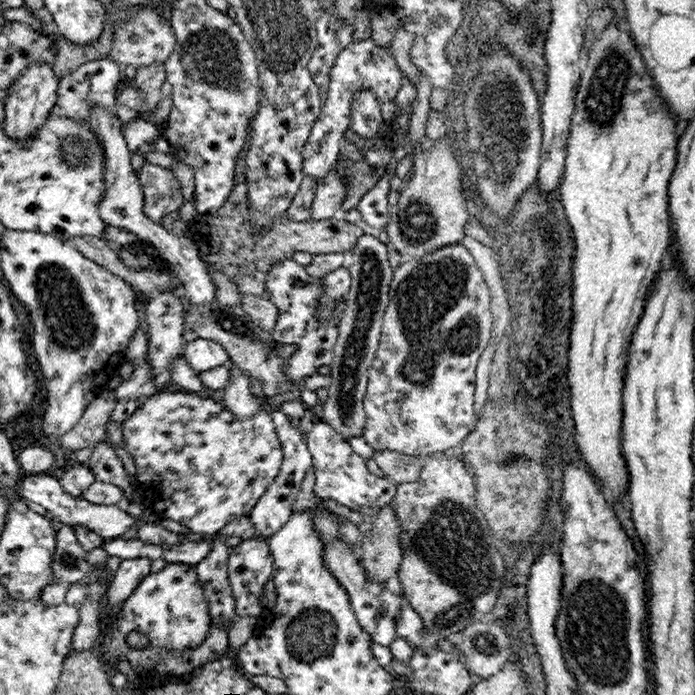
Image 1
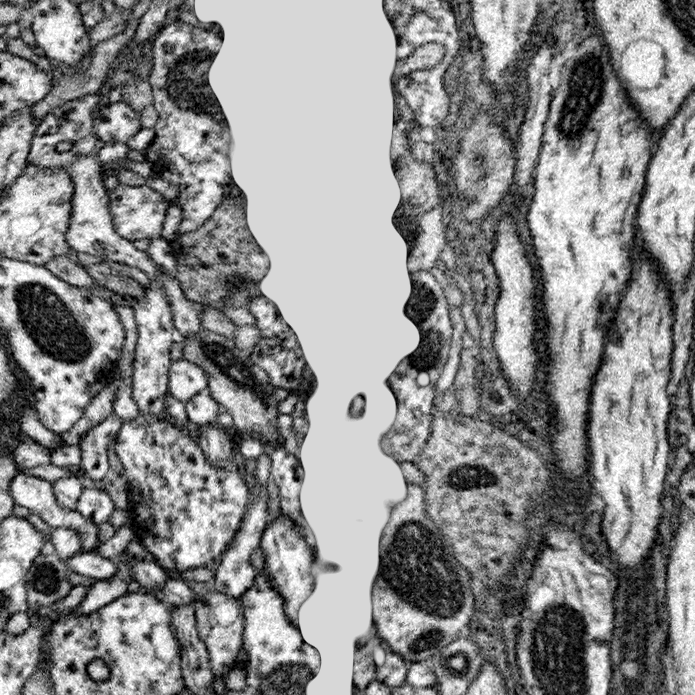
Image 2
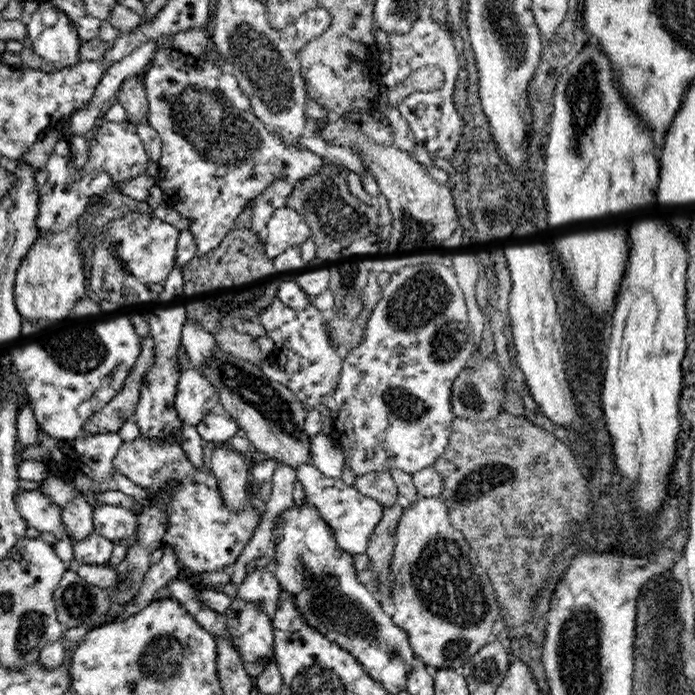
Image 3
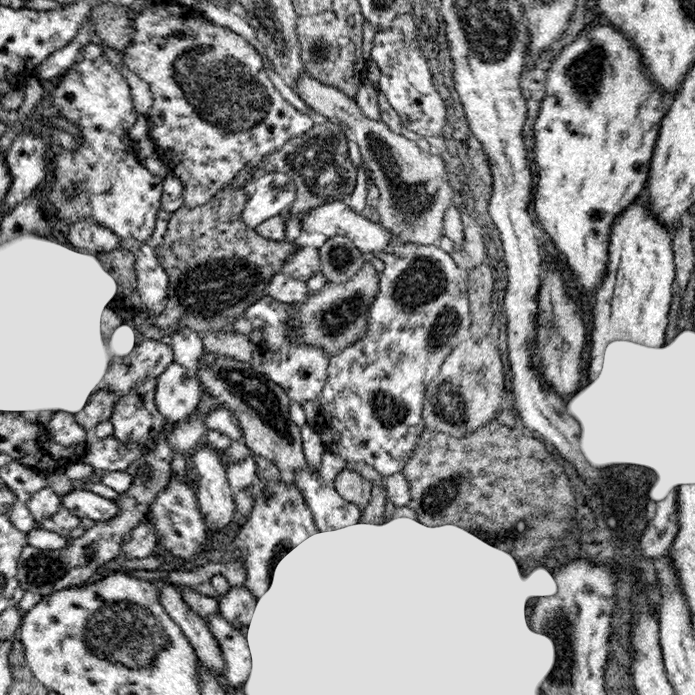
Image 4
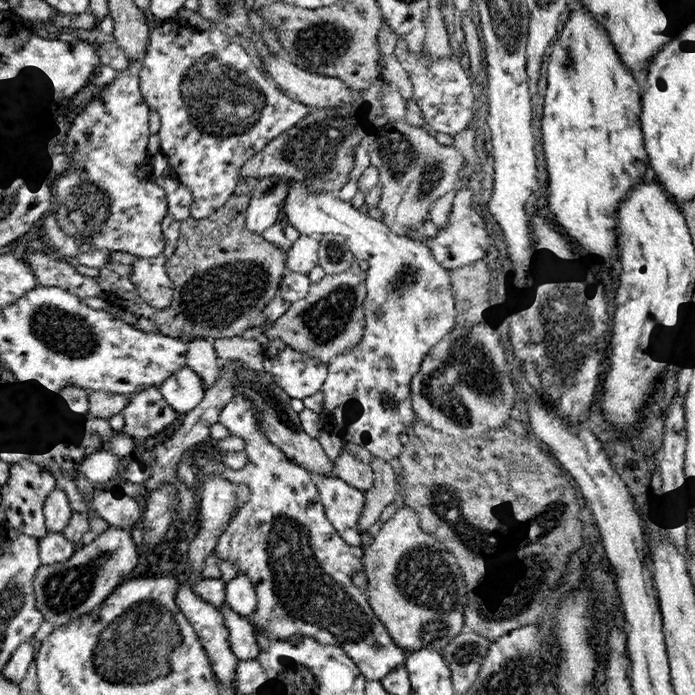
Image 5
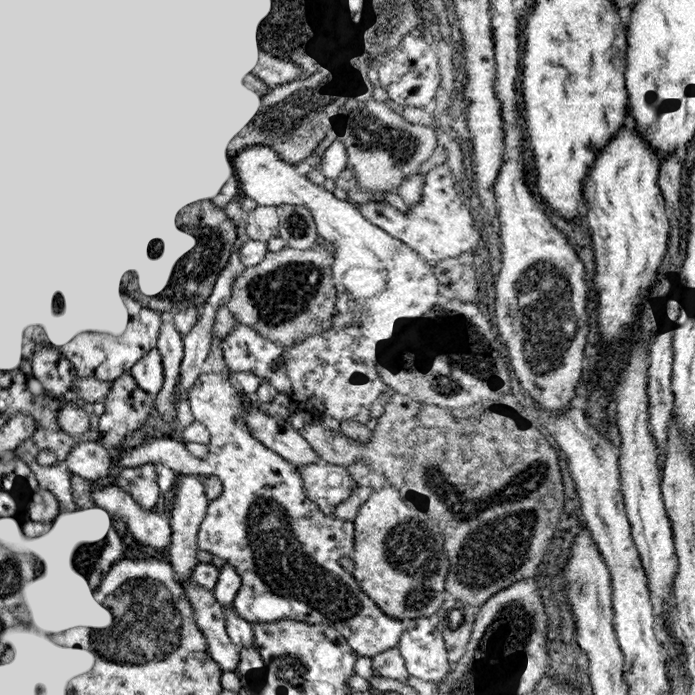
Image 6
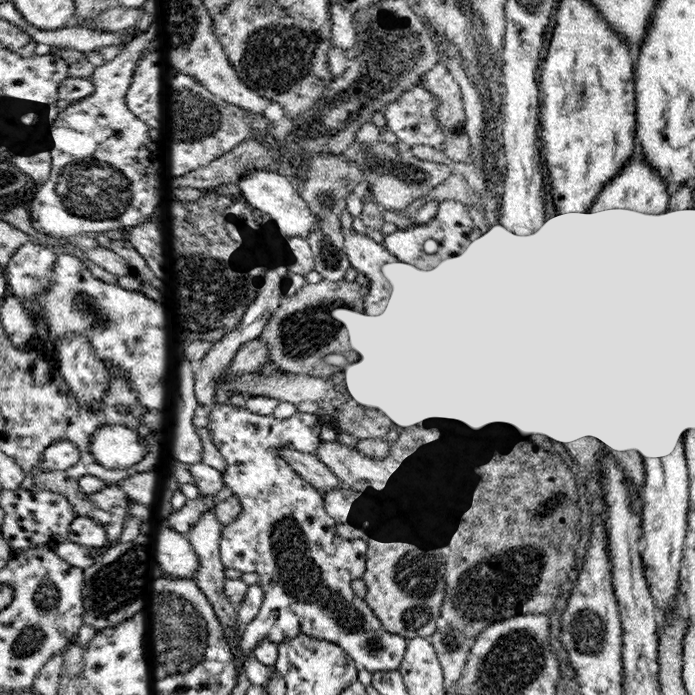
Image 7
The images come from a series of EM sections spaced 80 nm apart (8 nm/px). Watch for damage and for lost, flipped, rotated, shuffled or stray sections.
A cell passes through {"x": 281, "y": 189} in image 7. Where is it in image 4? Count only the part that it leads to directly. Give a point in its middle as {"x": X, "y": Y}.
{"x": 372, "y": 406}

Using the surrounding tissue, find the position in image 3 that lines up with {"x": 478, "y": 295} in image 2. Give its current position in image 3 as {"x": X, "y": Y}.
{"x": 494, "y": 288}

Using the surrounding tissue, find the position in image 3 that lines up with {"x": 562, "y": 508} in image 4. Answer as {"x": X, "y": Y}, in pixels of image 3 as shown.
{"x": 584, "y": 514}

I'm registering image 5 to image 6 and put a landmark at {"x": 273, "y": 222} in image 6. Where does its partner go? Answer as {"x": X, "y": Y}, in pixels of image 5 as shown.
{"x": 315, "y": 249}

